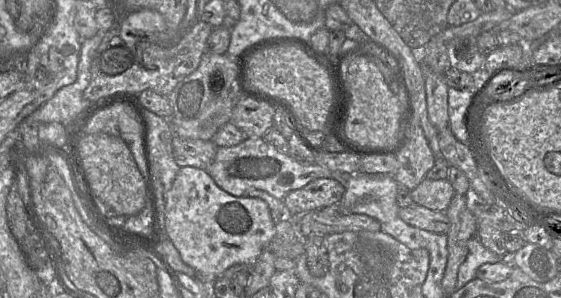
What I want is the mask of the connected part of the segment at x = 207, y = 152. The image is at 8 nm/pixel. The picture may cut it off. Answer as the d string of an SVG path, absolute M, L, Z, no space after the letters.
M178 135L172 139L173 156L179 167L206 170L214 161L218 148L212 140L186 139Z

